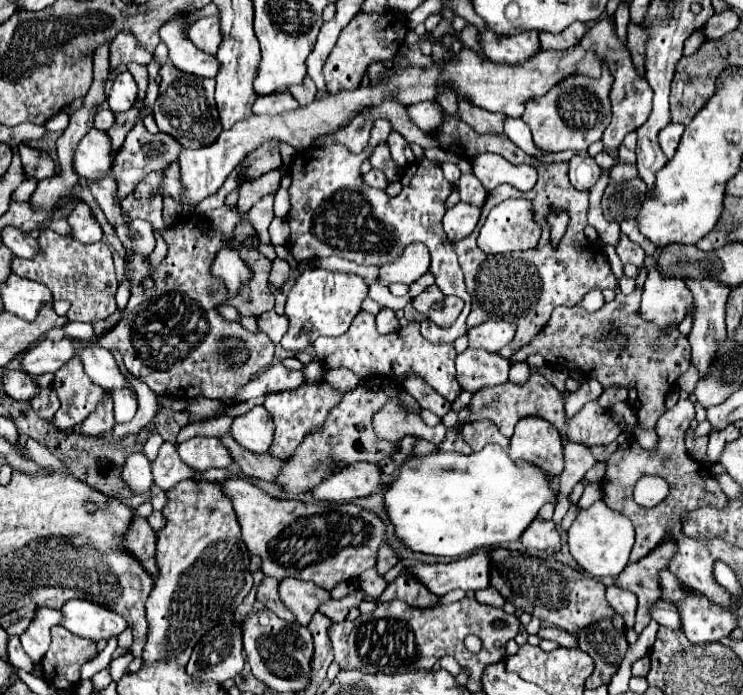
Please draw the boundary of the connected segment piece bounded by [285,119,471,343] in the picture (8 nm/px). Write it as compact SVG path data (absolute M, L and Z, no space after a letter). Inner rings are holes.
M377 119L371 129L369 145L361 153L351 153L341 143L313 147L299 153L291 163L291 185L288 189L291 209L287 213L287 223L291 227L289 249L297 261L321 259L329 255L337 255L349 261L357 261L359 265L385 265L399 257L399 253L413 241L425 243L431 251L431 273L435 275L437 287L445 295L457 295L465 301L463 311L451 327L439 327L433 321L421 321L421 333L425 339L435 343L453 343L457 337L467 333L467 315L471 311L471 295L463 283L463 271L457 263L457 255L453 251L453 243L447 239L441 221L447 211L445 201L453 191L453 185L443 177L439 165L429 159L417 159L407 167L403 177L403 191L395 197L395 205L391 205L391 197L385 191L367 187L359 173L361 163L371 155L377 143L385 141L391 133L391 123L385 119Z

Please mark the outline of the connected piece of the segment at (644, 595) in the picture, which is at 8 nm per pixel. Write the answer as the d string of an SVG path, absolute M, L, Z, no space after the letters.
M663 541L661 547L657 547L647 557L629 563L629 567L625 567L625 571L621 571L621 575L615 579L617 587L633 591L639 597L637 621L633 627L637 633L641 633L649 625L649 607L661 595L659 569L667 567L673 553L675 553L675 545L671 541Z

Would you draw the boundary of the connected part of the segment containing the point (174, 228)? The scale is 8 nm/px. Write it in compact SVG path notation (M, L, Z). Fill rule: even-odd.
M159 171L149 173L121 201L121 209L131 219L149 221L153 229L157 229L165 237L169 245L167 255L157 267L153 267L147 257L131 253L129 265L125 267L125 273L131 279L131 297L125 315L107 335L99 337L97 341L105 349L115 347L125 357L125 365L131 369L131 373L137 373L137 377L143 379L153 393L175 393L185 395L189 399L199 395L209 399L225 395L231 397L237 387L245 385L255 373L273 363L273 341L267 335L249 333L237 321L227 321L219 315L217 309L221 305L231 305L241 315L251 317L259 317L261 313L273 309L275 297L267 287L271 261L263 257L257 249L243 245L235 247L235 241L227 239L221 231L217 231L203 215L181 215L177 223L167 225L163 221L163 199L149 197L149 193L159 185L159 181ZM223 247L235 249L253 273L249 283L243 287L247 293L243 293L241 297L229 297L225 291L225 283L213 279L211 275L211 263L217 251ZM143 277L153 279L151 289L141 287ZM225 335L243 339L249 349L247 365L231 367L225 361L225 345L222 341Z

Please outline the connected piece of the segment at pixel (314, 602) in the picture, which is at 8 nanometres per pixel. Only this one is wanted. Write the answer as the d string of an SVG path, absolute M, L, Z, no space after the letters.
M287 577L279 583L279 593L285 607L293 611L293 615L297 617L297 623L303 627L309 625L309 619L319 609L319 605L331 599L329 591L317 587L315 583L305 583L293 577Z

